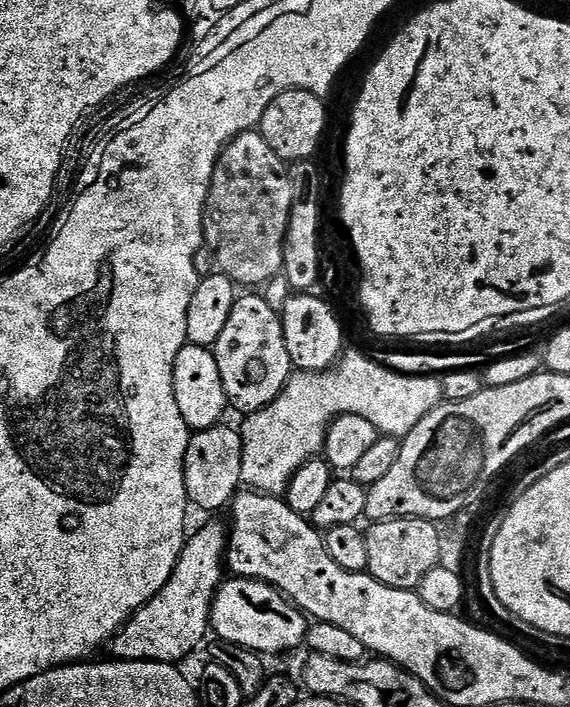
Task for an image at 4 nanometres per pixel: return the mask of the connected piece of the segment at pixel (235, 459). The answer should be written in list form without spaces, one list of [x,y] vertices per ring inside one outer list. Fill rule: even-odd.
[[[221,422],[201,432],[193,431],[188,437],[188,449],[184,459],[186,494],[208,514],[216,514],[219,508],[227,509],[242,488],[242,438],[237,429],[227,428]]]

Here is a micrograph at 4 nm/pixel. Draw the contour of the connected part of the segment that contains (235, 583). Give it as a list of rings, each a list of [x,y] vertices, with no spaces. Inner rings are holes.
[[[225,579],[216,591],[216,597],[212,600],[211,631],[217,632],[220,640],[248,648],[252,652],[258,652],[264,658],[276,656],[279,652],[292,652],[299,644],[301,647],[307,641],[309,623],[309,617],[305,616],[287,596],[282,595],[272,584],[261,580]]]

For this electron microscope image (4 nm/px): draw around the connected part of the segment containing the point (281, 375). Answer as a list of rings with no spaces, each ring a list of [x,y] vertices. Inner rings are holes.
[[[246,292],[237,297],[225,329],[212,347],[229,405],[244,416],[269,405],[284,389],[294,370],[286,349],[279,311],[256,295],[260,294]]]

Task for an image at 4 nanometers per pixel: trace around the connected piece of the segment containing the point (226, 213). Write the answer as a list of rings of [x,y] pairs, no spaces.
[[[259,131],[243,132],[229,142],[224,155],[216,166],[210,182],[208,201],[204,207],[204,244],[212,251],[221,273],[229,276],[233,284],[245,289],[259,289],[259,284],[268,284],[284,271],[284,235],[288,229],[290,210],[294,202],[294,190],[288,173],[289,165],[262,138]]]

